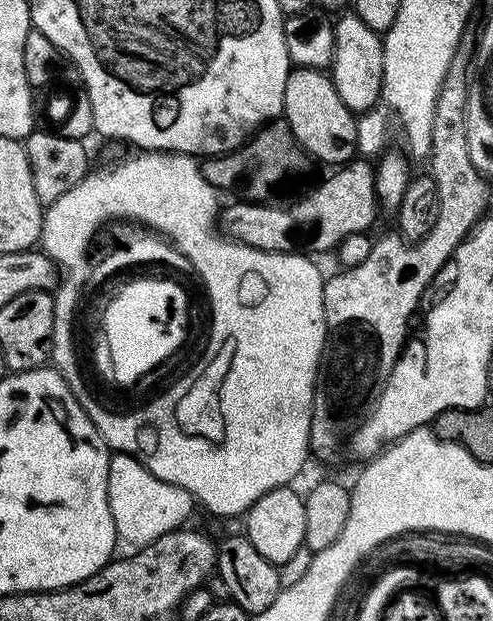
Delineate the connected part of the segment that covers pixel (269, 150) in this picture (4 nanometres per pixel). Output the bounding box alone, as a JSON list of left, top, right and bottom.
[199,117,315,201]

